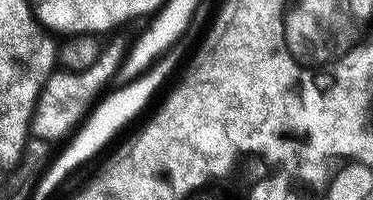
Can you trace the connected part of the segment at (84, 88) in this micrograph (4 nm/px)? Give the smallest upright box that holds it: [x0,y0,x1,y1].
[30,35,129,142]

